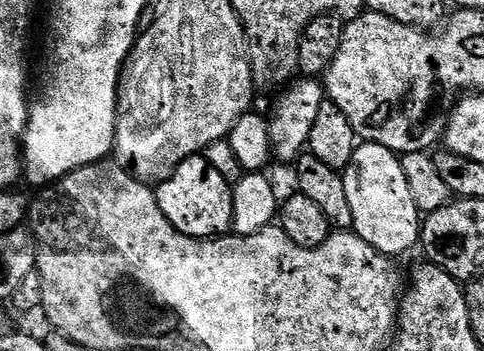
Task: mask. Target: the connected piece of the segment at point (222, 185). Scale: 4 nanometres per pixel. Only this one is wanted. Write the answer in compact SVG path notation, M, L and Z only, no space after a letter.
M195 156L186 158L175 170L172 176L168 176L162 182L157 183L156 193L160 212L174 227L182 234L187 234L190 238L199 240L213 240L231 233L233 222L233 189L232 182L225 178L212 163L206 159L206 156Z

